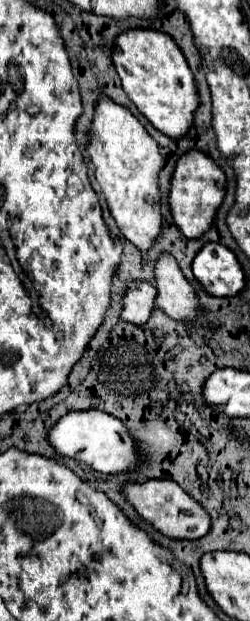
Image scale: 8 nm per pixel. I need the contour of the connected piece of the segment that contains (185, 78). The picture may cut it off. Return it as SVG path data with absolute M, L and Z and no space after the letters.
M129 29L115 37L111 47L111 61L121 77L123 89L135 107L149 119L149 123L161 133L177 139L185 135L193 121L193 111L197 109L199 97L193 73L181 53L167 33L157 29Z

